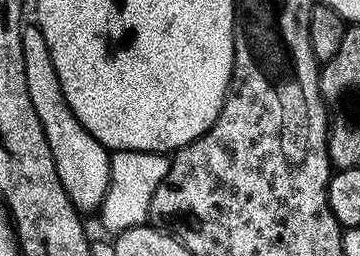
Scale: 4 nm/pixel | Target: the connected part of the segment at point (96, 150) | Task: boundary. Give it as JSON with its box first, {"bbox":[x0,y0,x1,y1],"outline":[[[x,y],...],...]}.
{"bbox":[21,26,111,213],"outline":[[[24,26],[21,50],[25,53],[25,85],[29,85],[29,101],[33,101],[33,110],[41,121],[41,129],[45,129],[45,141],[49,141],[49,153],[53,153],[57,177],[61,177],[61,185],[65,185],[69,201],[73,201],[80,213],[98,212],[110,183],[111,155],[108,148],[99,143],[97,137],[85,129],[85,125],[81,125],[69,101],[65,101],[57,69],[53,69],[53,57],[49,57],[49,45],[45,45],[45,37],[38,26]]]}

